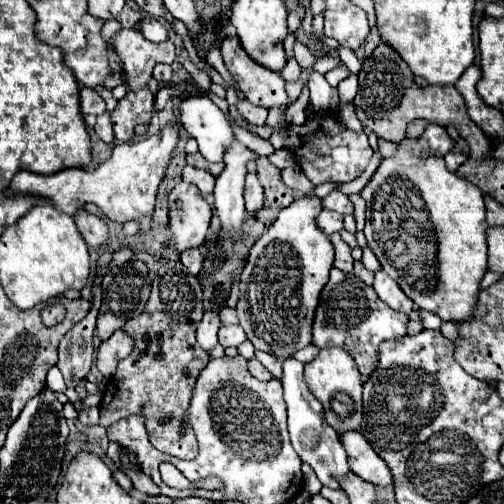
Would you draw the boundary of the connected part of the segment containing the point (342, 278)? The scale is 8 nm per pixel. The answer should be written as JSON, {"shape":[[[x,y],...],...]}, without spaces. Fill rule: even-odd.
{"shape":[[[338,269],[330,271],[330,281],[326,283],[326,287],[322,289],[320,295],[320,305],[316,309],[316,319],[314,319],[314,327],[312,327],[312,343],[318,345],[320,349],[324,347],[344,347],[354,361],[358,363],[358,369],[362,375],[370,375],[378,363],[378,345],[384,339],[396,339],[396,337],[404,337],[406,335],[406,325],[408,325],[408,317],[400,311],[390,309],[374,291],[374,287],[368,287],[366,283],[362,283],[354,273],[346,275]]]}

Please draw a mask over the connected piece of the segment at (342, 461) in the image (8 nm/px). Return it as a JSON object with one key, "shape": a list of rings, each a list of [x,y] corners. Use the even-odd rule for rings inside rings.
{"shape":[[[294,357],[284,359],[282,385],[284,385],[284,399],[288,405],[288,431],[290,431],[290,441],[292,441],[294,451],[304,463],[308,463],[314,469],[322,485],[338,489],[340,487],[338,481],[350,471],[348,461],[346,461],[346,451],[340,445],[338,433],[326,423],[322,403],[310,393],[304,381],[304,365],[296,361]]]}

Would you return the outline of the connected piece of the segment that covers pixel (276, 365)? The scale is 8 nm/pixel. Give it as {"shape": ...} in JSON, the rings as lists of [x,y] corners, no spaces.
{"shape":[[[256,351],[256,357],[262,361],[262,365],[264,365],[276,379],[282,377],[282,361],[280,361],[280,359],[276,359],[272,353],[262,353],[262,351]]]}

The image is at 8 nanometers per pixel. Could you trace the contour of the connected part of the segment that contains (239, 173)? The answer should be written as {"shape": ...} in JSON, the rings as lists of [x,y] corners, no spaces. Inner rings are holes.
{"shape":[[[234,141],[228,149],[226,149],[226,169],[216,177],[216,189],[214,189],[214,207],[220,215],[222,221],[222,229],[228,231],[234,239],[240,233],[240,227],[244,223],[246,217],[246,209],[244,209],[244,199],[242,199],[242,191],[244,191],[244,177],[246,177],[246,163],[254,161],[258,155],[254,151],[250,151],[248,147],[244,147],[240,141]]]}

